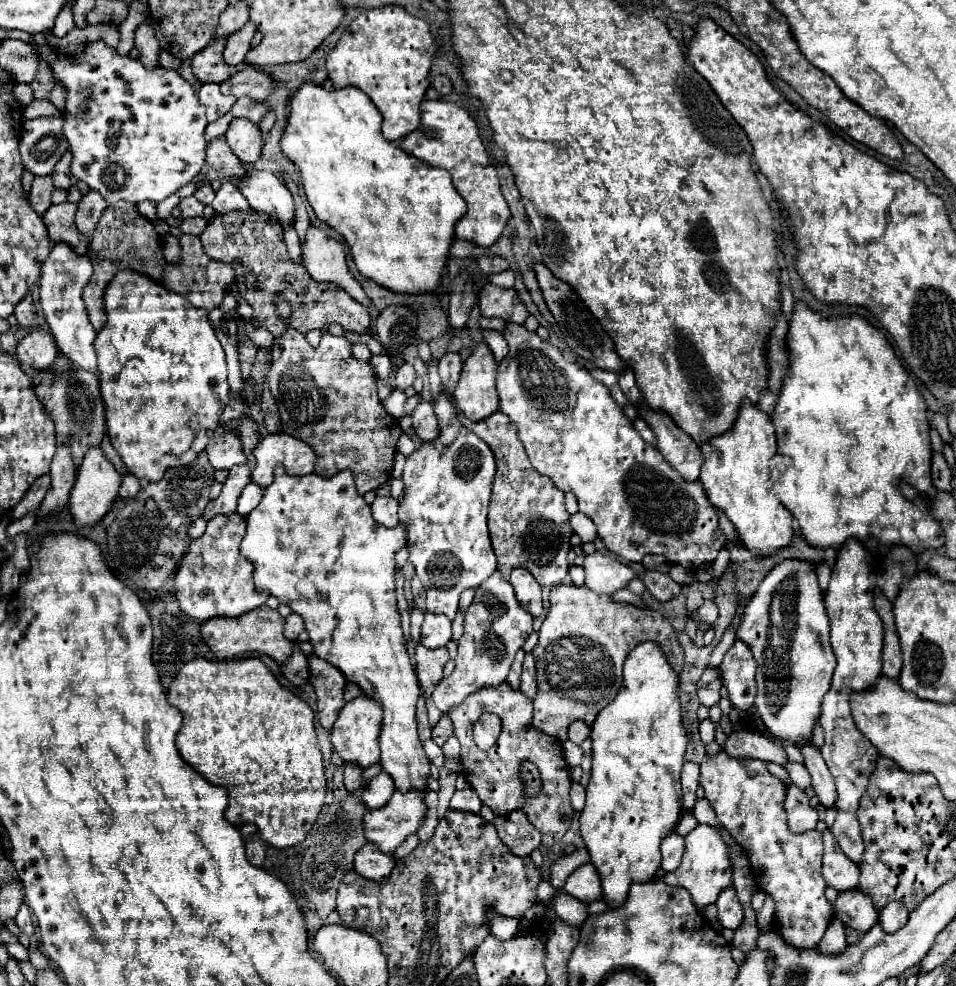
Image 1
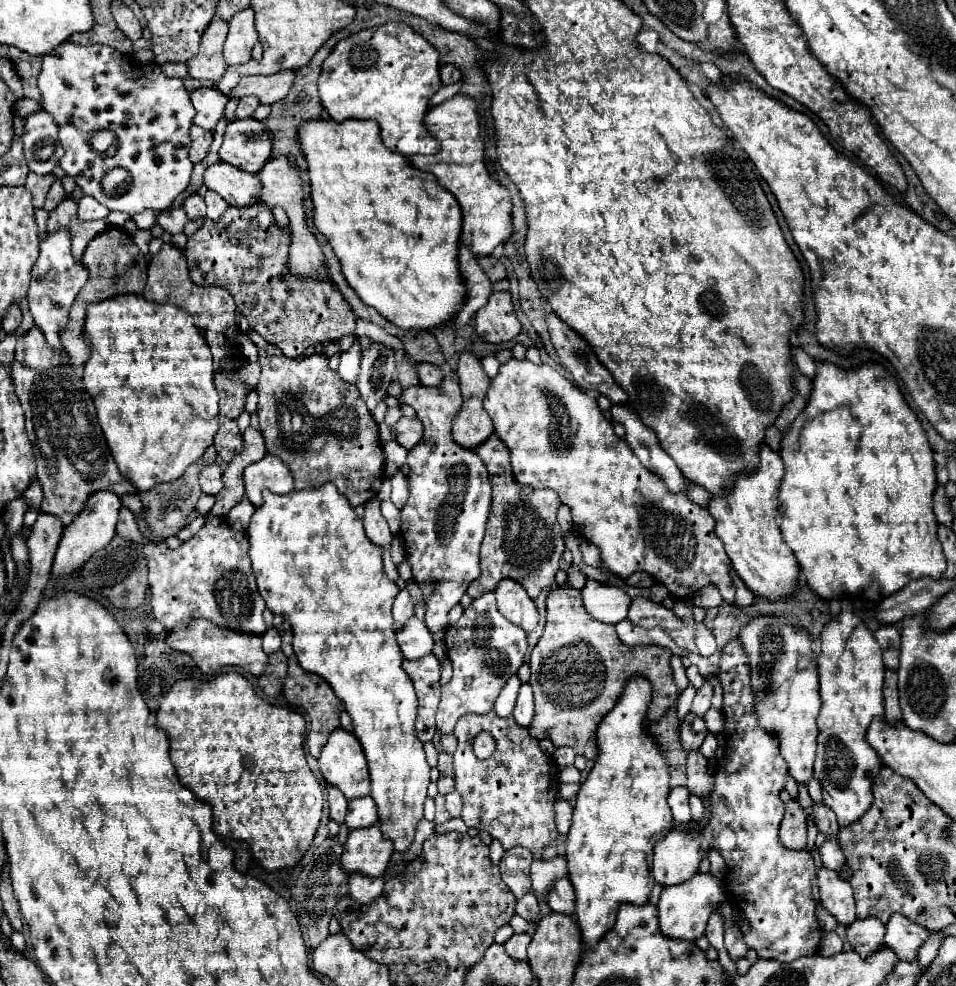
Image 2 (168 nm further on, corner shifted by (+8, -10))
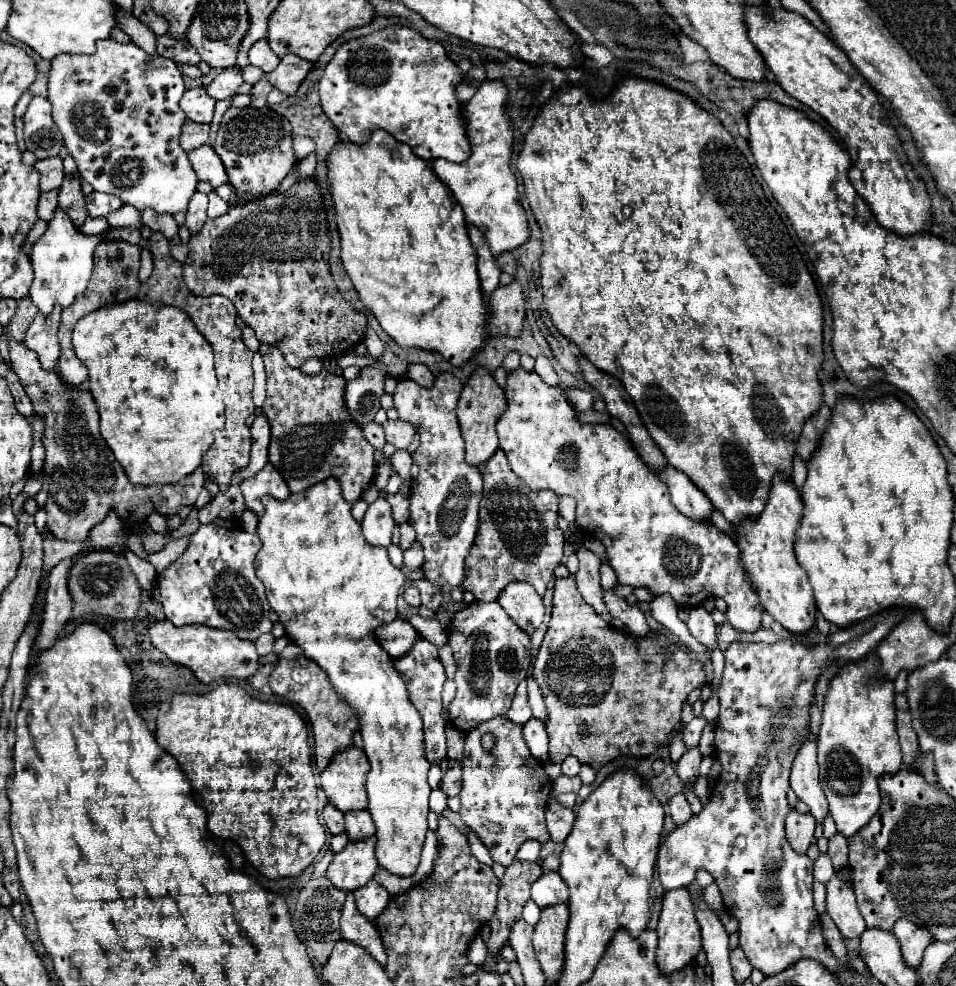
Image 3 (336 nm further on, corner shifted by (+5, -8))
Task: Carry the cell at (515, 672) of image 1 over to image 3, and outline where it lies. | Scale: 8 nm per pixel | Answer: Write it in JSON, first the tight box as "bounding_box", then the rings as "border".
{"bounding_box":[506,681,532,725],"border":[[[522,681],[516,689],[516,697],[512,701],[510,711],[506,713],[506,717],[518,725],[524,725],[526,721],[530,721],[532,717],[532,709],[528,705],[528,691],[526,691],[526,681]]]}

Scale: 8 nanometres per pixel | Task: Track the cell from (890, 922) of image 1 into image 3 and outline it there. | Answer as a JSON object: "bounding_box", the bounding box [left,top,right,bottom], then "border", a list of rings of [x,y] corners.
{"bounding_box":[892,919,932,969],"border":[[[898,919],[892,933],[896,935],[896,939],[900,941],[900,947],[902,947],[902,955],[904,955],[904,961],[908,967],[916,969],[922,961],[922,955],[924,955],[924,949],[932,943],[930,939],[930,933],[908,921],[908,919]]]}

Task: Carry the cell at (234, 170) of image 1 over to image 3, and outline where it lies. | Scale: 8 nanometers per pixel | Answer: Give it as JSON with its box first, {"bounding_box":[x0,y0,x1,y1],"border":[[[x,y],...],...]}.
{"bounding_box":[180,119,210,151],"border":[[[186,119],[182,125],[182,135],[180,135],[182,149],[188,151],[188,149],[196,149],[196,147],[204,145],[208,141],[208,133],[210,133],[210,125],[194,123],[194,121]]]}

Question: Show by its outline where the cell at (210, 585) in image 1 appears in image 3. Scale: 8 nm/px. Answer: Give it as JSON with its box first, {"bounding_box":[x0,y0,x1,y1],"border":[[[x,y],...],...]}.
{"bounding_box":[156,519,270,641],"border":[[[216,519],[208,525],[200,525],[190,537],[188,549],[166,571],[158,573],[156,591],[166,619],[178,627],[198,623],[226,629],[246,641],[256,641],[262,633],[270,633],[270,605],[264,585],[254,571],[254,557],[260,547],[256,533],[242,531],[230,521]]]}

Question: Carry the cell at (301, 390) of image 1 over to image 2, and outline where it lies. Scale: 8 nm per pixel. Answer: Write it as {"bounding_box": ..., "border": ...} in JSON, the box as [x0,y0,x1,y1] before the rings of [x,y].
{"bounding_box":[247,329,385,507],"border":[[[253,329],[247,335],[259,349],[259,365],[263,369],[257,385],[261,433],[267,451],[289,465],[295,477],[295,489],[335,483],[351,507],[377,497],[383,483],[385,453],[379,441],[379,427],[357,387],[345,383],[329,367],[325,353],[291,359]]]}

